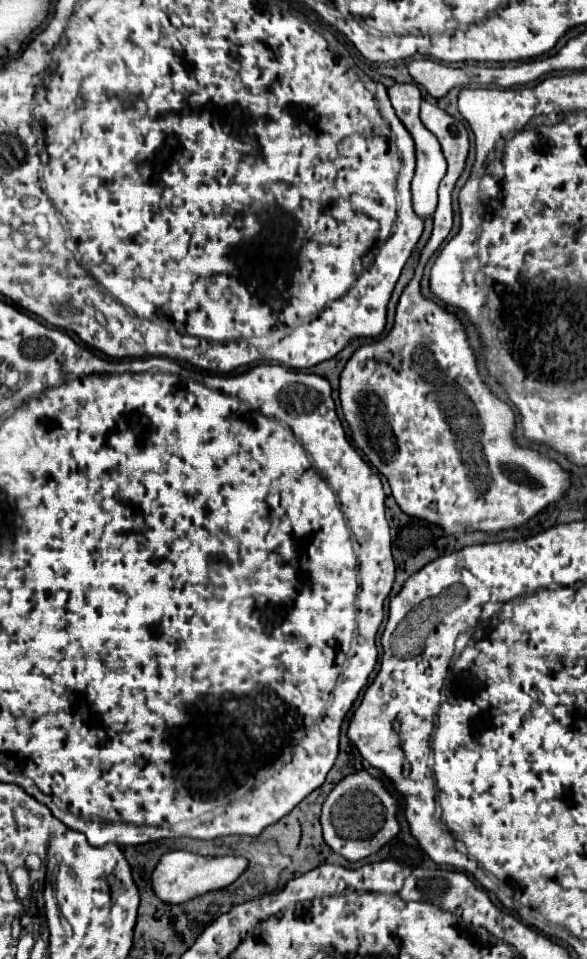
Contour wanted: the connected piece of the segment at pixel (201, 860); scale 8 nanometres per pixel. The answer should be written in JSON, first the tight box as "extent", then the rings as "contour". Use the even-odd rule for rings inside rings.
{"extent":[151,851,247,903],"contour":[[[171,851],[165,853],[159,861],[159,865],[153,871],[151,883],[155,889],[155,895],[161,901],[171,901],[171,903],[183,903],[189,901],[191,897],[203,895],[213,889],[223,889],[231,885],[247,867],[247,859],[243,857],[199,857],[189,851]]]}

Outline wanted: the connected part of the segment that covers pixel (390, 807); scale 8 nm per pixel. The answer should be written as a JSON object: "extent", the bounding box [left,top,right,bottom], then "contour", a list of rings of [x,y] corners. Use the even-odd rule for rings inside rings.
{"extent":[319,771,399,861],"contour":[[[357,771],[345,775],[327,795],[319,823],[323,827],[325,843],[347,861],[361,861],[377,853],[387,841],[399,833],[397,821],[399,801],[385,789],[383,779],[369,775],[367,771]]]}

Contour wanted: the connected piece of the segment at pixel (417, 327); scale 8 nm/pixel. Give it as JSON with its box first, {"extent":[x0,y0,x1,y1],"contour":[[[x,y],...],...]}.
{"extent":[339,101,571,535],"contour":[[[423,101],[421,103],[421,121],[423,125],[437,137],[437,141],[441,143],[443,147],[443,153],[445,153],[445,159],[447,159],[447,175],[441,179],[441,185],[439,185],[439,203],[437,203],[437,209],[433,213],[433,233],[427,241],[427,245],[423,247],[421,251],[421,259],[419,259],[419,265],[415,269],[415,275],[413,279],[409,281],[409,285],[403,289],[401,297],[399,297],[399,303],[397,303],[397,309],[395,309],[395,323],[393,323],[393,329],[389,331],[387,337],[379,339],[379,341],[373,341],[373,343],[365,343],[361,345],[351,357],[349,361],[345,363],[343,371],[341,371],[341,385],[339,385],[339,399],[341,399],[341,409],[343,409],[343,415],[345,415],[345,421],[349,425],[349,431],[351,431],[351,439],[355,441],[355,445],[367,455],[367,459],[379,469],[379,473],[383,473],[391,485],[391,493],[397,501],[397,505],[401,507],[403,513],[407,513],[409,517],[417,517],[417,519],[423,519],[423,521],[429,521],[429,523],[435,523],[439,525],[447,535],[457,535],[457,533],[473,533],[473,531],[483,531],[483,533],[499,533],[499,531],[505,531],[505,529],[513,529],[513,527],[519,527],[519,525],[525,525],[527,521],[531,521],[537,513],[541,513],[545,507],[561,501],[569,487],[571,487],[571,473],[565,471],[557,461],[537,453],[537,451],[531,451],[527,447],[521,447],[515,437],[513,437],[513,431],[515,431],[515,413],[513,409],[497,399],[491,391],[489,391],[489,385],[481,379],[479,375],[479,369],[477,369],[477,357],[473,353],[473,347],[467,339],[467,331],[465,331],[465,325],[463,321],[445,309],[441,305],[437,305],[435,301],[427,299],[421,295],[421,275],[423,275],[423,267],[427,263],[427,259],[437,251],[437,247],[443,243],[443,239],[449,235],[451,231],[451,225],[453,225],[453,189],[455,189],[455,183],[457,179],[461,177],[463,169],[465,169],[465,161],[467,161],[467,153],[469,153],[469,135],[467,135],[467,127],[451,117],[449,113],[441,111],[439,107]]]}

